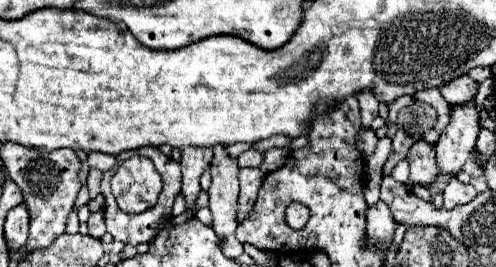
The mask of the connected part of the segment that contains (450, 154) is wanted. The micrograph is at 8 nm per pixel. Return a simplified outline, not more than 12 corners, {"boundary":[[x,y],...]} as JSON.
{"boundary":[[474,102],[456,106],[436,142],[440,174],[458,174],[480,128]]}

